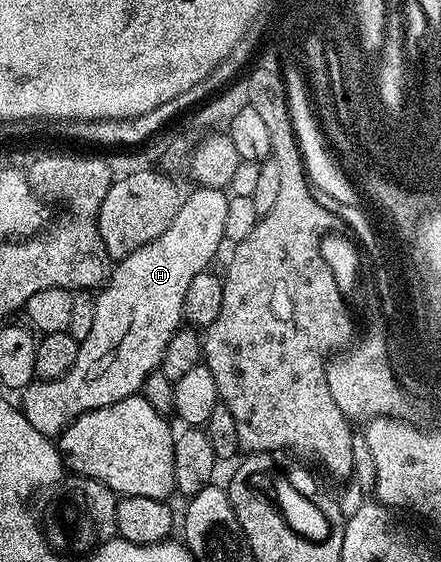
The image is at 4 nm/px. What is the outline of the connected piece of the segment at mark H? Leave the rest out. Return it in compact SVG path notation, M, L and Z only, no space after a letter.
M201 186L193 189L193 194L181 201L178 216L170 220L170 228L162 232L150 244L142 244L130 256L119 259L111 267L108 280L99 287L94 304L94 325L91 326L86 340L82 340L78 348L78 360L74 360L74 368L66 372L66 376L55 378L49 382L33 380L22 391L22 409L26 420L38 432L49 436L59 436L79 414L85 414L98 408L106 408L110 404L118 404L118 400L135 398L143 391L147 378L160 369L160 361L164 358L170 340L181 329L184 318L183 301L190 282L198 273L207 271L220 250L220 242L225 241L226 208L229 195L224 190L215 190Z

